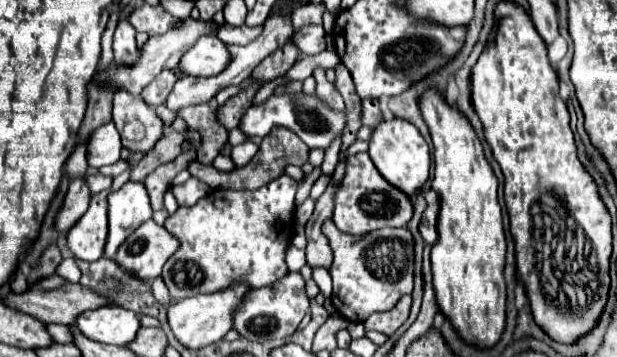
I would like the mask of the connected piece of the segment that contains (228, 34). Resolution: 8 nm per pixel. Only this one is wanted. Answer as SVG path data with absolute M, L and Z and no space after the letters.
M223 25L221 31L219 31L219 37L227 43L227 45L247 45L251 41L255 41L255 37L259 37L261 33L261 27L257 29L251 29L247 25L241 25L241 27L233 27L233 25Z

